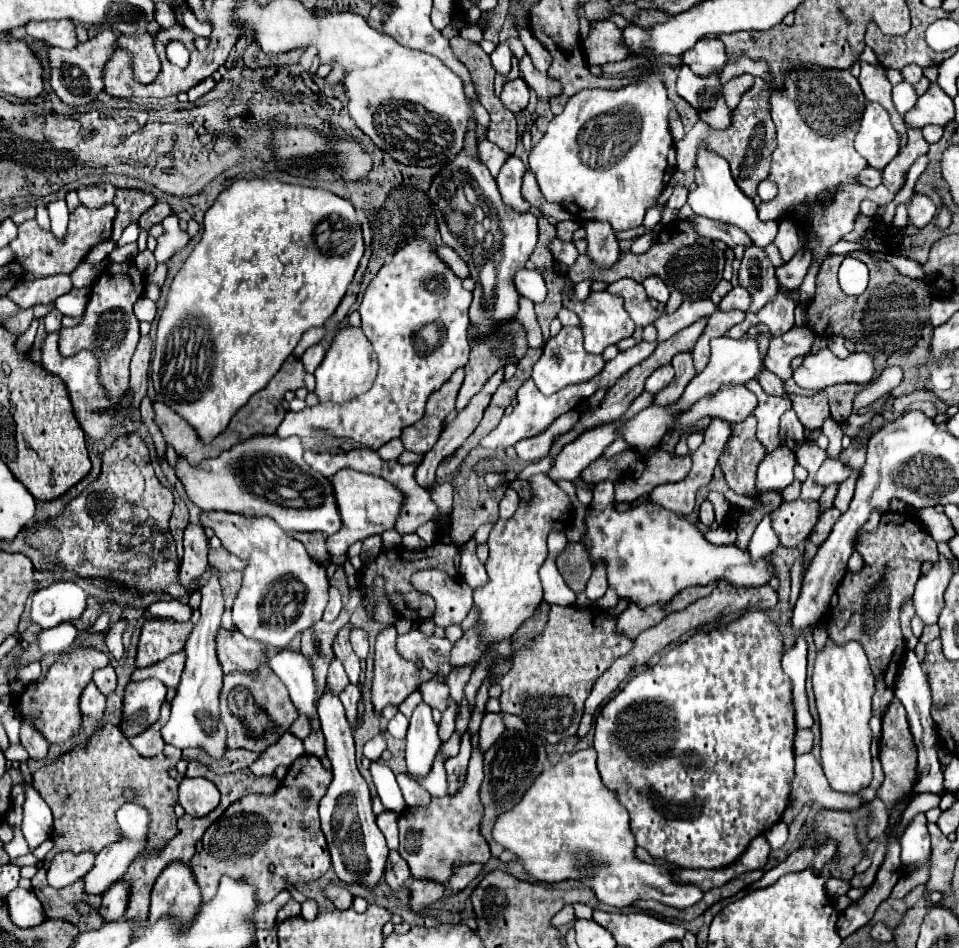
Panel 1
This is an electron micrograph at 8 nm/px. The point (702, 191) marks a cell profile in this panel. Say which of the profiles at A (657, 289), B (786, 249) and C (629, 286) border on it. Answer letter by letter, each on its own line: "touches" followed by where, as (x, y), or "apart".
A: apart
B: touches (776, 232)
C: apart

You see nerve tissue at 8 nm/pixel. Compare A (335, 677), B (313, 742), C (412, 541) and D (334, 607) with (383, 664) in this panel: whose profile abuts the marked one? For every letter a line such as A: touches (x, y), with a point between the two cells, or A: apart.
A: apart
B: apart
C: apart
D: apart

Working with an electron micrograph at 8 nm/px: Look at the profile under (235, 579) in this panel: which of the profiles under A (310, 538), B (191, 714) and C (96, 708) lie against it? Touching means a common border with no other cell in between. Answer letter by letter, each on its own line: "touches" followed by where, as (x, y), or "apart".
A: apart
B: touches (220, 588)
C: apart

